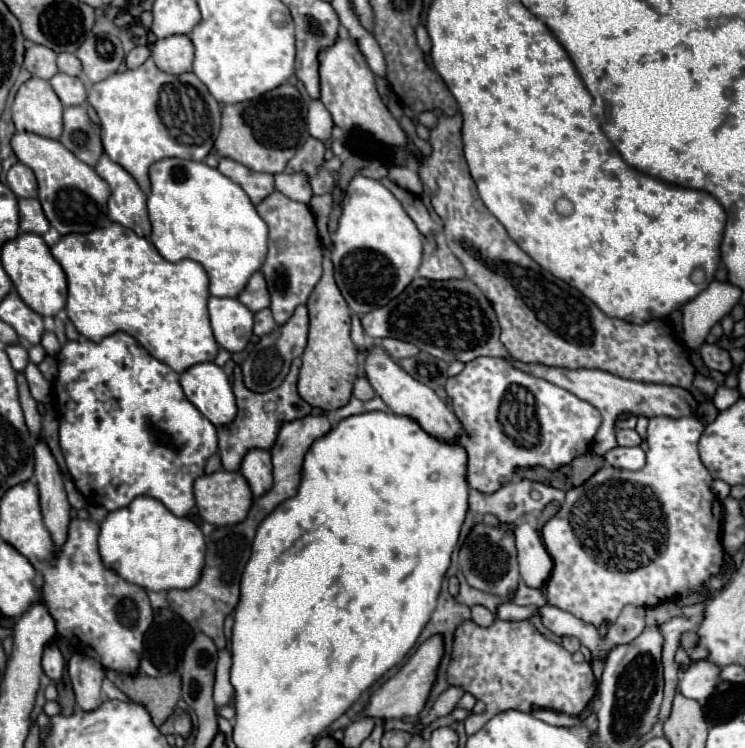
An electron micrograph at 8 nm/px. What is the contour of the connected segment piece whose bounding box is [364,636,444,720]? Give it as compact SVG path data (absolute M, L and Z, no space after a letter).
M432 636L430 640L426 640L416 652L414 656L400 668L400 672L396 676L392 676L388 682L384 682L368 700L364 714L376 720L388 720L388 718L404 718L404 716L412 716L416 718L420 714L420 710L424 708L424 702L428 698L428 692L432 688L432 682L436 678L436 668L440 664L444 650L442 650L442 636Z

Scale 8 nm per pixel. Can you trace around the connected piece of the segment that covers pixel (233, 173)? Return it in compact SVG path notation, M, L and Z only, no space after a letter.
M220 158L220 166L218 170L230 178L232 182L236 182L252 200L252 204L258 204L260 200L264 200L268 194L274 192L274 184L272 184L272 174L262 174L262 172L254 172L234 160L228 158Z

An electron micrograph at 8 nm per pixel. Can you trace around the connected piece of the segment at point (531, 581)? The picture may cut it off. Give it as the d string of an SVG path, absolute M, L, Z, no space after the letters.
M520 522L514 528L516 536L516 550L518 550L518 564L520 564L520 576L522 580L532 586L540 588L552 570L552 558L548 556L540 534L528 524Z

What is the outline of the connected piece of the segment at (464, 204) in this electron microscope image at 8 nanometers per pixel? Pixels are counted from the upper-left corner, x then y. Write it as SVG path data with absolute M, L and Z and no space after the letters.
M460 114L440 116L438 124L430 130L432 154L410 154L410 160L418 162L420 180L432 194L432 206L444 222L446 242L452 254L464 266L468 280L480 288L496 310L502 330L500 342L508 354L524 364L568 370L598 368L628 380L690 388L696 378L696 368L666 320L630 324L610 318L592 300L540 268L518 248L476 192L462 154L460 128Z

